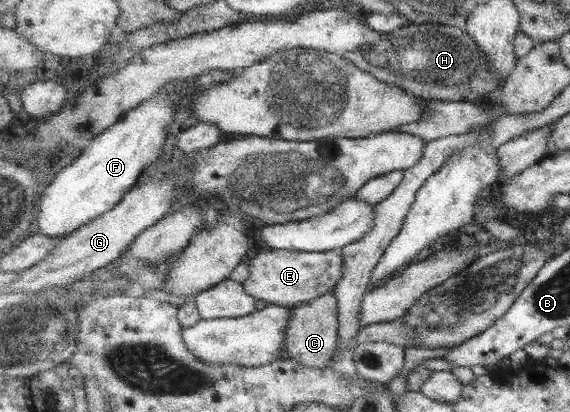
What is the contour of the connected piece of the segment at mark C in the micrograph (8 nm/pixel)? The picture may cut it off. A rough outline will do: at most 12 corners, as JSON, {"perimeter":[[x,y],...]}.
{"perimeter":[[334,292],[291,308],[287,353],[334,366],[340,338]]}

